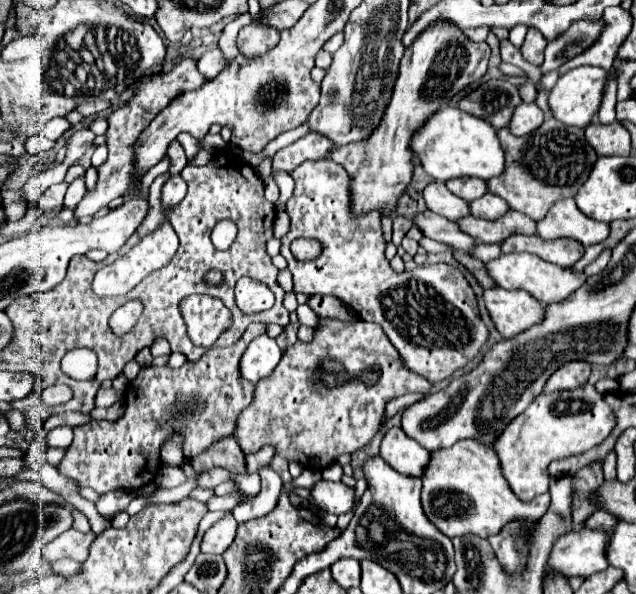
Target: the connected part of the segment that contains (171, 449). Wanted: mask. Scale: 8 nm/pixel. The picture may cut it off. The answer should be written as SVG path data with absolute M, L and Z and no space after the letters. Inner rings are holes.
M172 436L172 440L168 440L168 444L164 444L162 448L162 452L166 454L166 464L172 464L172 466L180 466L184 462L184 456L176 442L182 442L180 436Z

